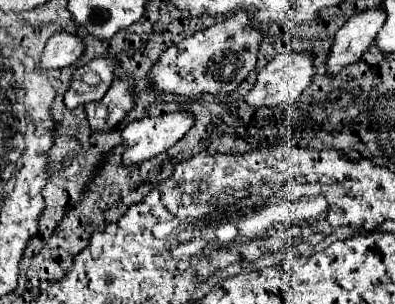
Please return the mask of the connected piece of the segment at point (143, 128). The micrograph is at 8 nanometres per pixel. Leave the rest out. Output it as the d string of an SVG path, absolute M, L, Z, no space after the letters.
M172 112L158 118L140 118L122 130L124 166L144 162L174 146L194 124L192 114Z

